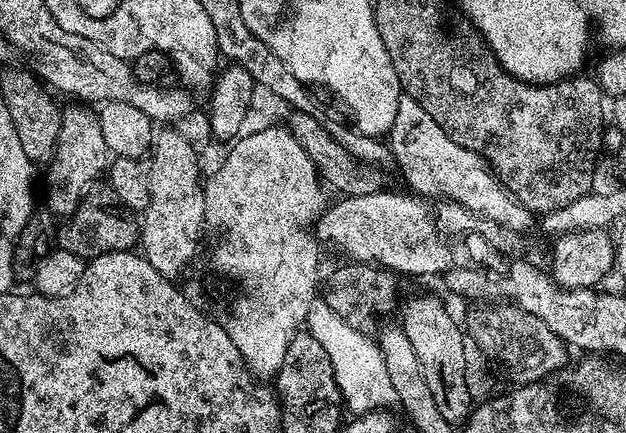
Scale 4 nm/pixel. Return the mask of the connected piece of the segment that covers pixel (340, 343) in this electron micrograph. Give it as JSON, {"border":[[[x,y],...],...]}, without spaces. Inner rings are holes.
{"border":[[[324,300],[311,304],[305,317],[304,329],[311,336],[315,336],[319,344],[323,344],[323,352],[327,352],[329,357],[335,390],[341,393],[340,401],[350,415],[356,416],[367,414],[372,410],[383,410],[392,407],[397,402],[395,385],[391,384],[391,379],[387,374],[383,352],[368,333],[356,330],[347,324],[347,321],[332,311]]]}

